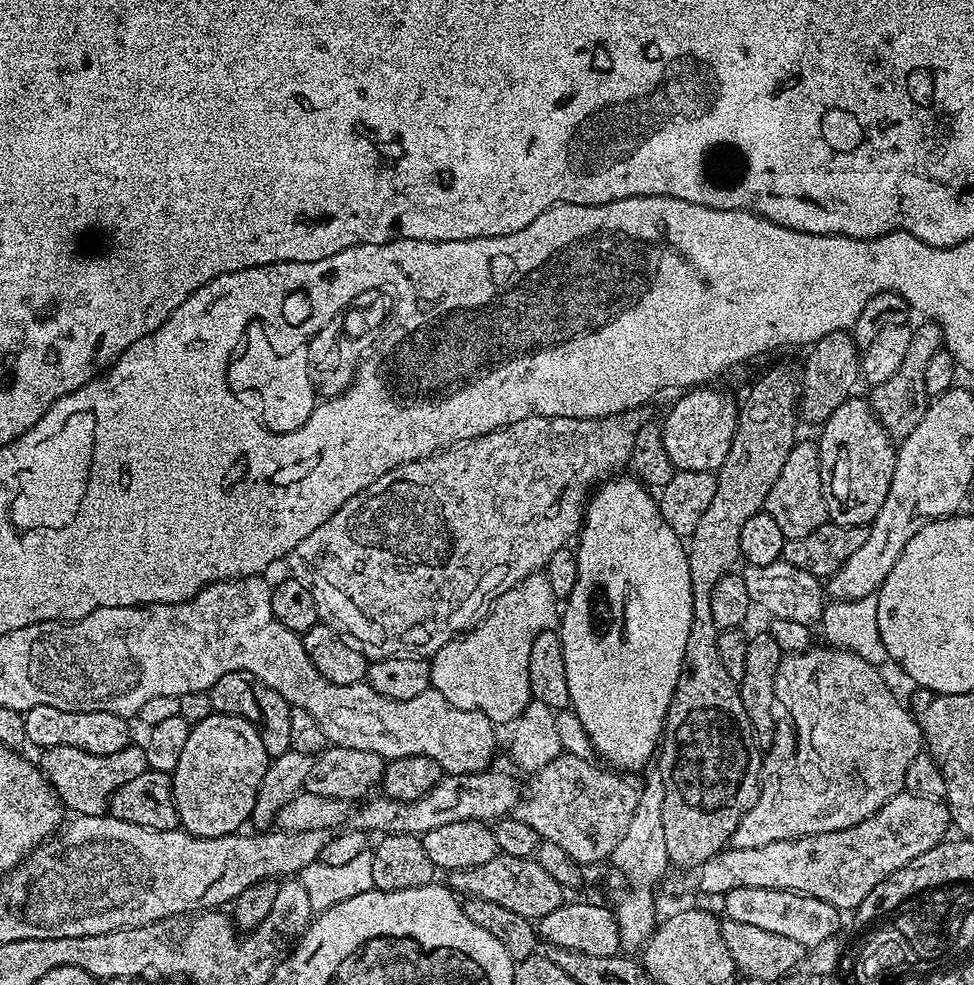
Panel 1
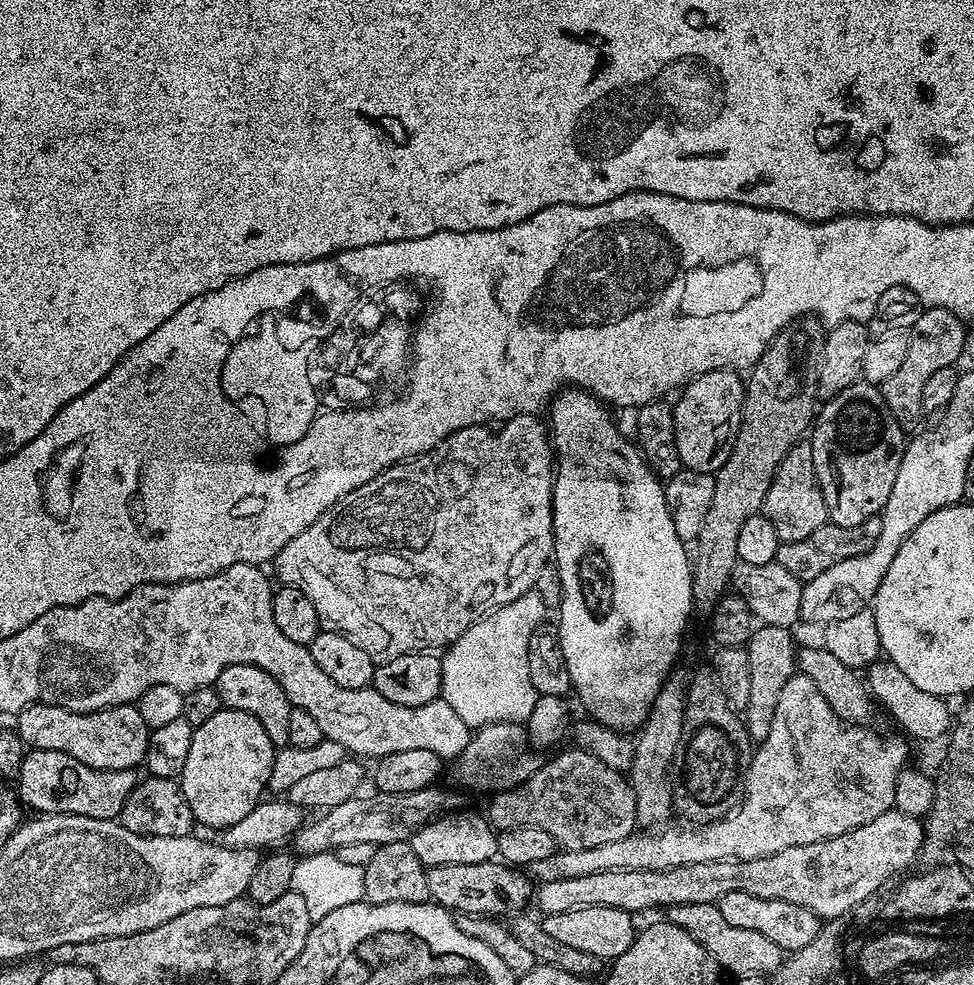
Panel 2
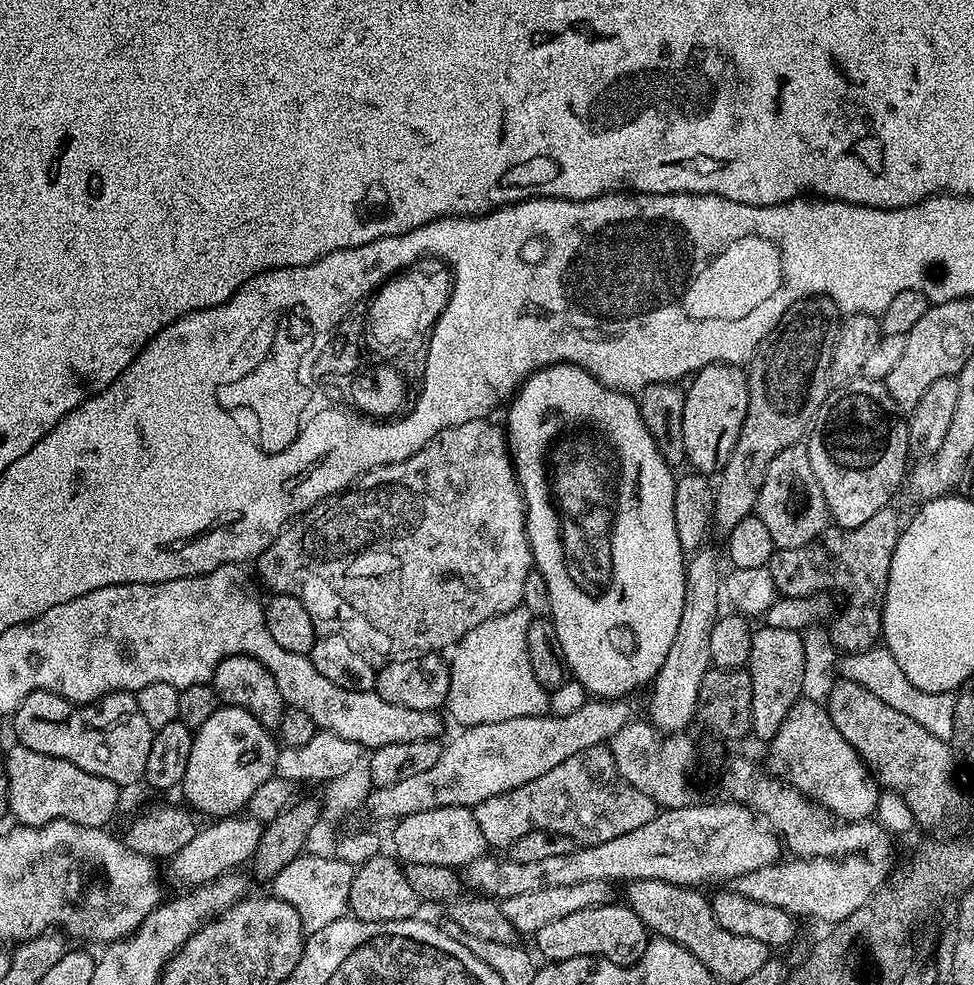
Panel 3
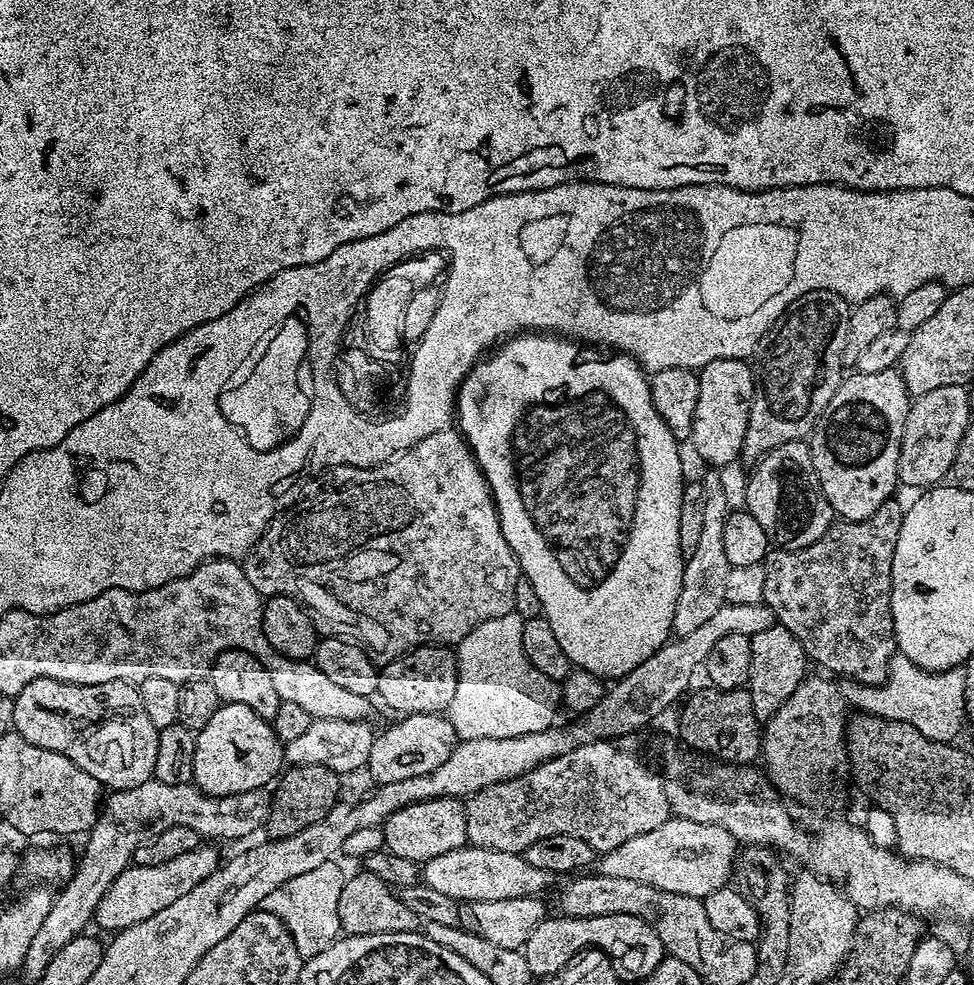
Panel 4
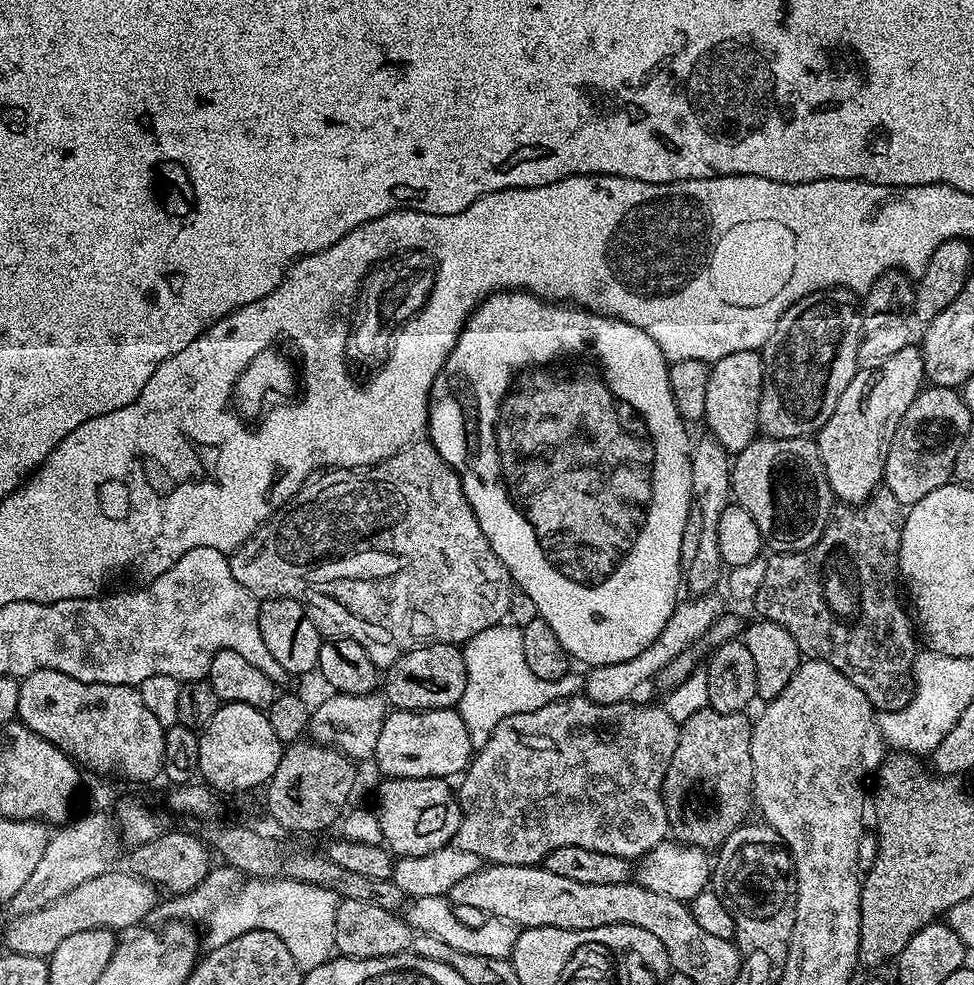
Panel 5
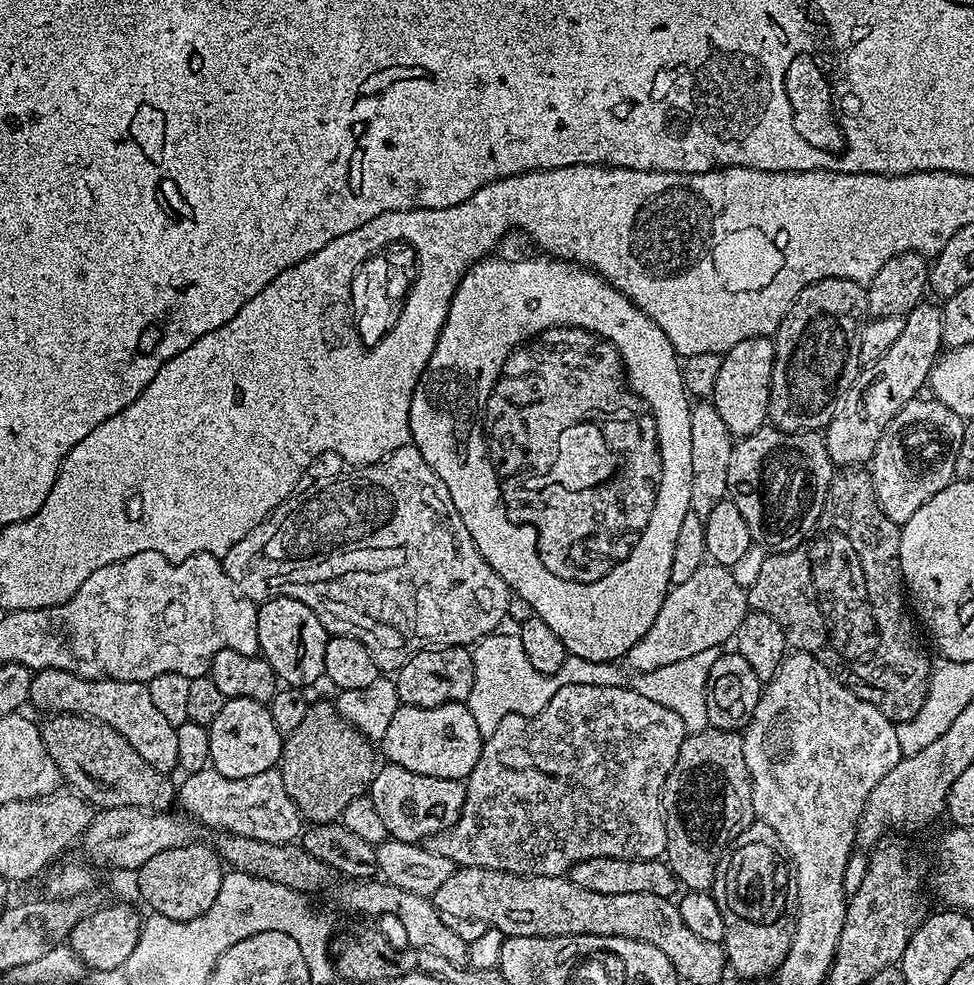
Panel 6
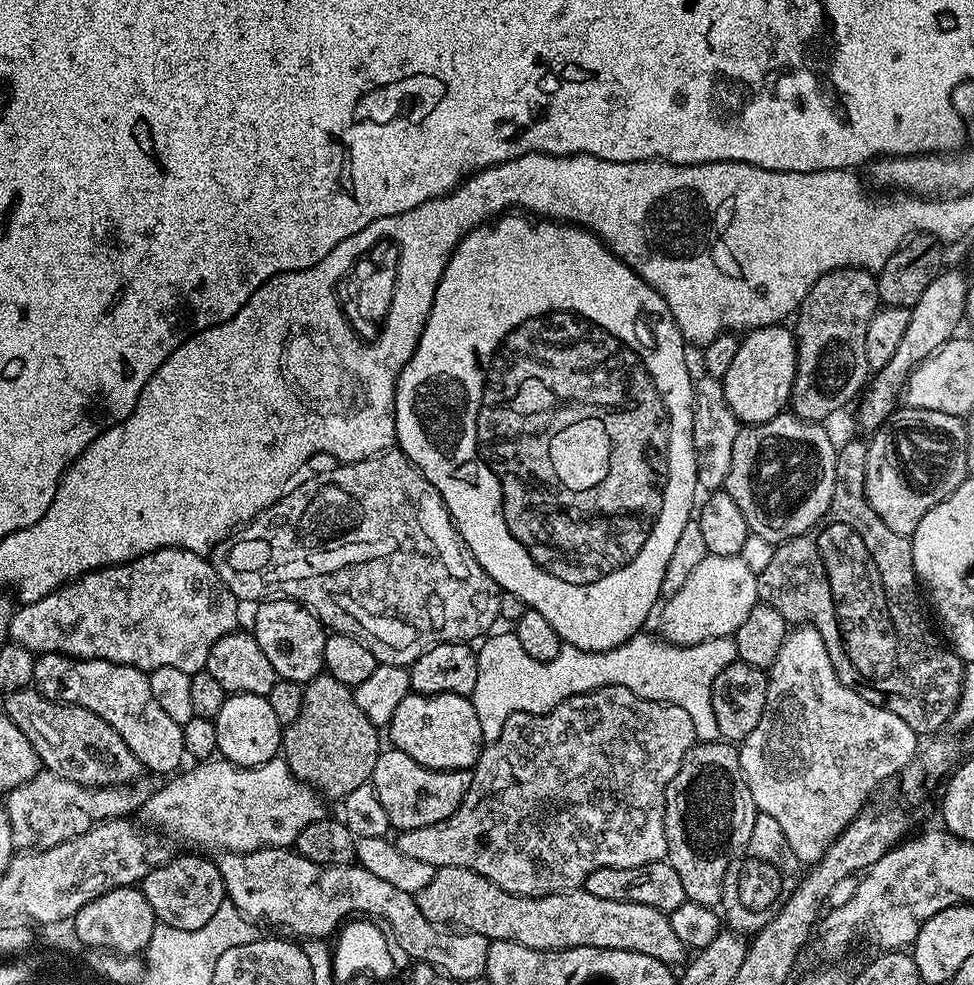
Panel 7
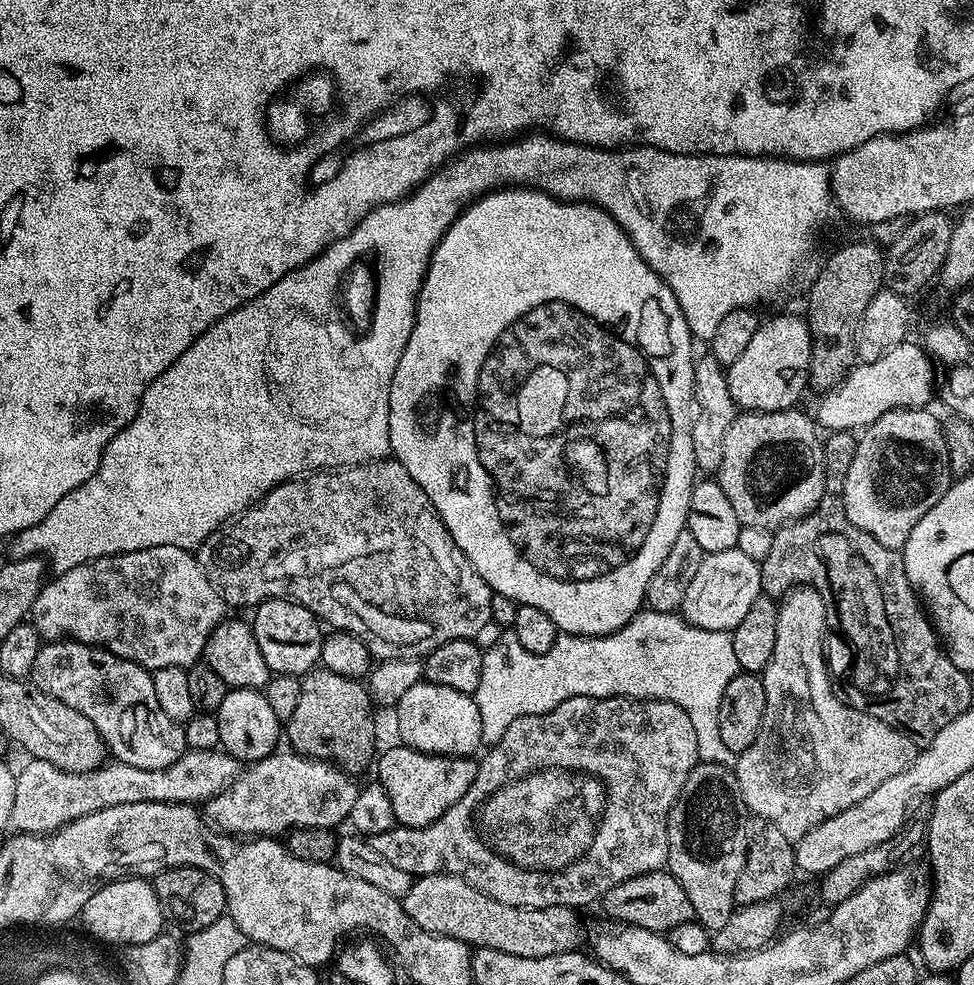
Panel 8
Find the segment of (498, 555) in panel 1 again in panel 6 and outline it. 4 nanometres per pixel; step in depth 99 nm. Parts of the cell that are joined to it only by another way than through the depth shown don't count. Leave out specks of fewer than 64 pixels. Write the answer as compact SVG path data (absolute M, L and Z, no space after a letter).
M411 442L394 450L377 464L365 465L358 471L352 470L348 477L342 476L338 480L330 481L328 485L317 490L316 497L293 494L285 498L281 504L277 504L275 510L269 512L267 519L262 520L258 526L252 528L250 534L242 538L242 542L229 545L228 551L223 553L222 563L236 589L257 602L271 600L273 596L289 596L310 606L319 612L321 617L327 618L330 615L330 606L338 598L348 600L348 612L336 614L332 620L327 621L326 627L329 633L349 636L362 642L362 646L366 646L371 655L376 653L384 642L392 642L392 632L396 638L400 636L400 640L406 642L415 652L437 646L472 646L484 637L493 635L503 625L500 623L505 623L508 615L508 584L489 566L486 558L482 558L478 546L474 546L474 538L470 538L470 530L466 530L466 522L462 522L450 498L450 490L446 490L438 474L434 474L426 458L422 458L416 445Z

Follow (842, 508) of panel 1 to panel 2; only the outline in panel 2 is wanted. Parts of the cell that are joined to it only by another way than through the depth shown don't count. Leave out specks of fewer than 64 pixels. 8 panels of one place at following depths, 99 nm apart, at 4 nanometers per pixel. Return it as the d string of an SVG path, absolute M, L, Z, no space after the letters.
M857 382L846 386L846 390L838 395L825 399L815 413L810 428L810 443L814 454L814 470L818 474L822 498L826 502L831 523L858 526L858 522L866 522L866 518L879 516L884 511L886 498L890 498L890 489L894 487L894 478L898 478L898 466L906 447L906 432L890 414L877 385Z

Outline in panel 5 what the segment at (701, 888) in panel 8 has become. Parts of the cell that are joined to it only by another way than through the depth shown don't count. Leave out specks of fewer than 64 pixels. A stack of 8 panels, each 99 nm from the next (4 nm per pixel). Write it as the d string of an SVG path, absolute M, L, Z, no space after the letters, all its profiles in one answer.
M707 707L698 710L698 714L692 714L680 724L678 746L674 750L674 758L670 758L670 766L664 779L664 805L668 815L668 827L679 843L692 844L695 848L705 850L719 849L726 842L726 838L730 838L730 834L734 834L734 830L749 819L748 807L751 809L754 804L750 758L753 721L746 717L744 712L722 714Z

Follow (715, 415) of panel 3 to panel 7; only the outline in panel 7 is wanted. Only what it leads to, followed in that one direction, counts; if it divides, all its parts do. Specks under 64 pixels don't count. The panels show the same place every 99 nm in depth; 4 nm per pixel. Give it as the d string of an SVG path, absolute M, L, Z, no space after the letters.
M778 323L765 328L751 329L741 339L738 354L734 354L734 358L730 358L730 370L726 370L723 378L726 402L730 406L730 410L734 410L736 419L741 425L770 422L789 407L792 397L794 370L796 369L796 338L791 327L784 327L788 326Z

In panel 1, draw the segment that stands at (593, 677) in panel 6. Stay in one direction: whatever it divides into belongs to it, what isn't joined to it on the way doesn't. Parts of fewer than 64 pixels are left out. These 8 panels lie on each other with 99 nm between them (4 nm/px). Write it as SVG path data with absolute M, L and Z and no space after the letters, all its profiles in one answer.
M538 571L503 592L475 627L432 655L432 688L458 710L486 714L497 726L511 725L532 699L528 681L530 646L540 632L555 629L557 624L558 597L550 590L543 571Z

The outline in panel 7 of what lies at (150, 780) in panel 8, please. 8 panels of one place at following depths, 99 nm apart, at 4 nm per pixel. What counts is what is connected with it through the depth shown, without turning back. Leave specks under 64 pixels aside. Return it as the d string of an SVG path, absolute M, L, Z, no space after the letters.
M47 770L36 773L30 782L11 788L2 807L8 811L12 843L20 850L39 850L58 846L78 832L90 830L102 820L119 820L139 813L140 807L152 797L154 785L141 778L131 786L119 788L81 788L66 778L58 778Z

